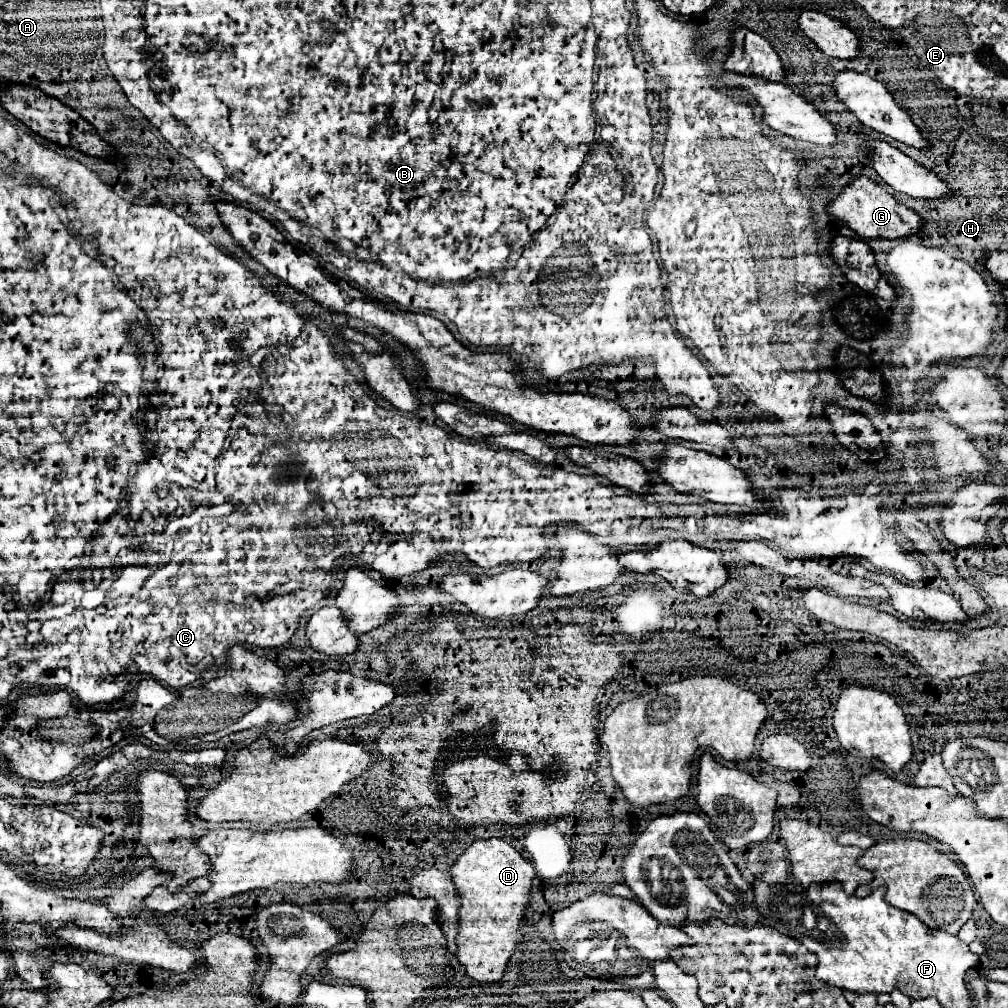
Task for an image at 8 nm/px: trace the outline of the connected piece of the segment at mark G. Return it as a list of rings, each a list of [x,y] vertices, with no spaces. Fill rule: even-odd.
[[[865,176],[855,178],[847,188],[843,188],[843,194],[839,194],[829,204],[829,212],[835,218],[845,220],[849,224],[849,228],[853,228],[863,240],[871,240],[871,238],[887,238],[887,240],[907,238],[907,236],[919,234],[921,228],[923,228],[923,218],[921,216],[917,216],[913,210],[899,204],[883,186],[875,184],[873,180],[869,180]]]

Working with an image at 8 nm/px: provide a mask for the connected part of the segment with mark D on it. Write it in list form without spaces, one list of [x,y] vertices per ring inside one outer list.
[[[477,840],[451,866],[451,878],[459,890],[463,906],[459,910],[457,958],[467,974],[481,982],[501,982],[509,958],[519,942],[519,922],[525,918],[531,902],[535,870],[529,860],[519,856],[505,840]]]

